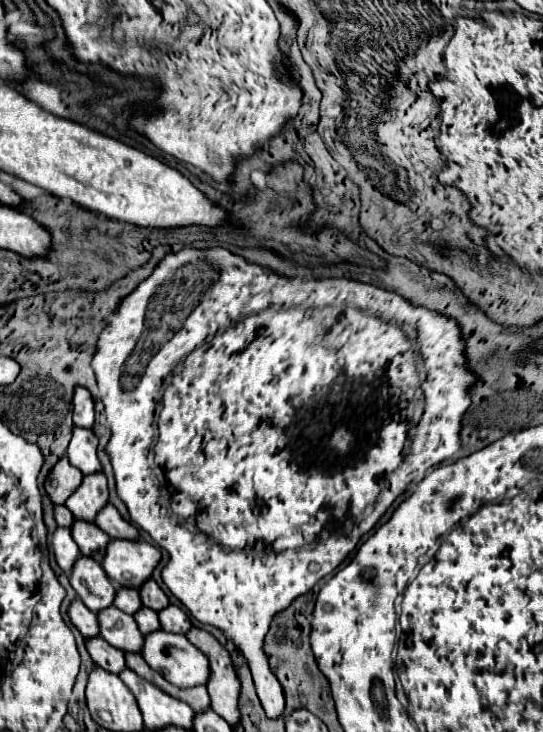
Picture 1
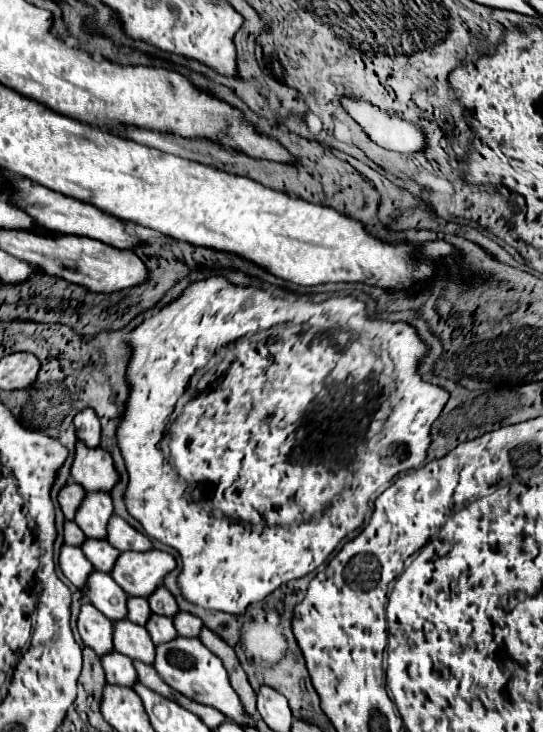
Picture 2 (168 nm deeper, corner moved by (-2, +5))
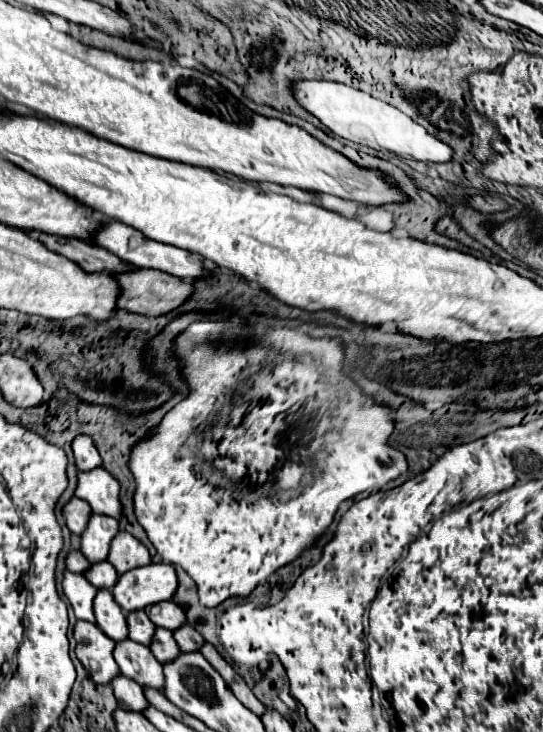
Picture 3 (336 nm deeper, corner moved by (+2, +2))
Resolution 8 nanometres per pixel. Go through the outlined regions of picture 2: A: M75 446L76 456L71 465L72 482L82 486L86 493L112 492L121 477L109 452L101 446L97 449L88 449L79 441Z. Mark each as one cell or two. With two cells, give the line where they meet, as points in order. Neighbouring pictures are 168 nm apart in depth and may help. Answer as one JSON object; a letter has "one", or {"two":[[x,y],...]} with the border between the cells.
{"A":"one"}

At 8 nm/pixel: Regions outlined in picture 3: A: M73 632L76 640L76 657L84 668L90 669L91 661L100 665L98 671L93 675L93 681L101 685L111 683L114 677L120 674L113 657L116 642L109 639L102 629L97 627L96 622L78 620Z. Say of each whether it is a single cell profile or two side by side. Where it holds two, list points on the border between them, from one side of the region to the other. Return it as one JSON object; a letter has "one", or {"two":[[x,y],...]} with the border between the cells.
{"A":"one"}

